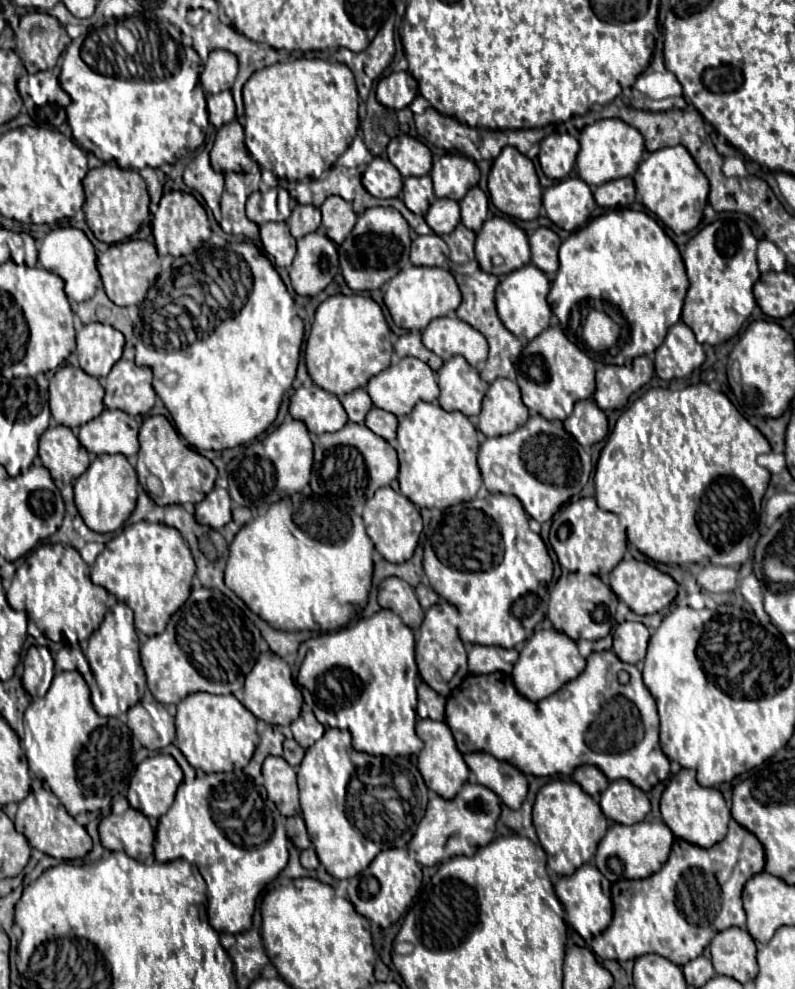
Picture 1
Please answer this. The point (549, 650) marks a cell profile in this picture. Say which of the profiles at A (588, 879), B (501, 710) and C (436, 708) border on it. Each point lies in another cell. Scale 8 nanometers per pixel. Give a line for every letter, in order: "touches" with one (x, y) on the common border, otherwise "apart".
A: apart
B: touches (551, 693)
C: apart

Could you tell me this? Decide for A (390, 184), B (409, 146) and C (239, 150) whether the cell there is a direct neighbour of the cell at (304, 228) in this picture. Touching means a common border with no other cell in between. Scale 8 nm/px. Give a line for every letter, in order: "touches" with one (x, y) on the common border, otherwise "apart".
A: apart
B: apart
C: apart

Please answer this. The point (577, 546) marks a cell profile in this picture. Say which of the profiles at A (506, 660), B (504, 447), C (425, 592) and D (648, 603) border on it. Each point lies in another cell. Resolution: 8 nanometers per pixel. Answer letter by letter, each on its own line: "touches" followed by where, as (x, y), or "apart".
A: apart
B: touches (563, 506)
C: apart
D: touches (614, 567)

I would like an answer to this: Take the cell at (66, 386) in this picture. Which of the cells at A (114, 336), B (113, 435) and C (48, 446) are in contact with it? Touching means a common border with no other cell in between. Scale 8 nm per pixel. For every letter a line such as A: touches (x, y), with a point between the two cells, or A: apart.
A: touches (88, 373)
B: touches (91, 419)
C: touches (64, 425)

